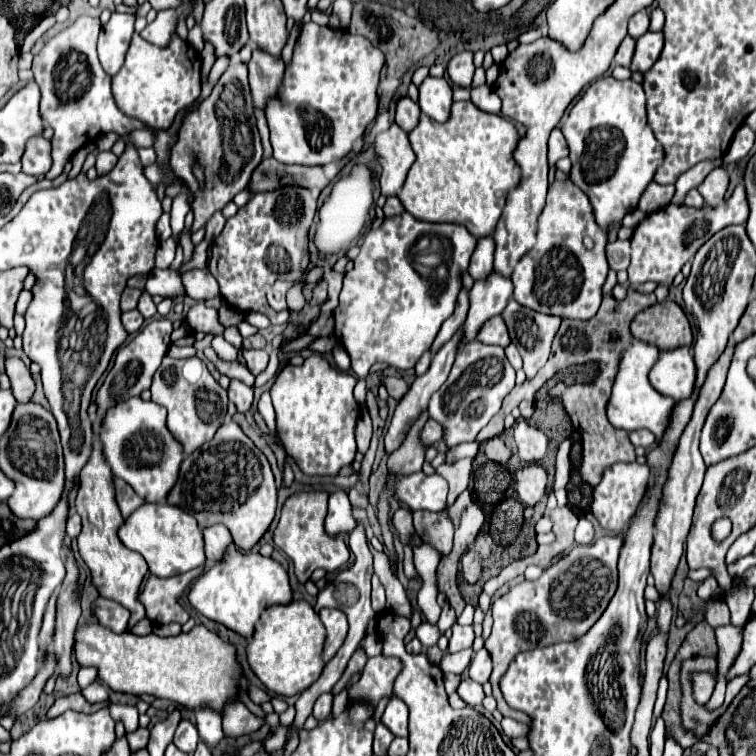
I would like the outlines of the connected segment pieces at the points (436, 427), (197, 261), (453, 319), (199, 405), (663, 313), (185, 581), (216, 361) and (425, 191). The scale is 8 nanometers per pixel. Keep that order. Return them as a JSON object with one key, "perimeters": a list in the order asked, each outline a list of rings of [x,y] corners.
{"perimeters":[[[[431,417],[427,419],[423,431],[421,431],[421,439],[425,445],[433,445],[443,437],[443,425],[439,425],[437,421],[431,421]]],[[[203,239],[199,245],[195,245],[193,261],[187,263],[187,265],[183,265],[179,273],[185,273],[187,269],[197,269],[197,267],[199,267],[199,269],[205,269],[207,263],[209,263],[209,247],[211,247],[211,243],[207,243],[205,239]]],[[[461,289],[459,299],[457,299],[457,307],[455,307],[455,313],[443,323],[441,331],[437,333],[437,337],[435,337],[433,345],[431,345],[431,355],[435,355],[439,351],[439,345],[445,345],[459,331],[459,327],[463,325],[463,321],[467,317],[467,309],[469,309],[469,295],[467,295],[465,289]]],[[[165,357],[161,367],[153,375],[151,395],[157,405],[169,411],[167,429],[183,445],[183,453],[191,455],[195,449],[199,449],[199,445],[211,441],[211,437],[215,437],[215,431],[223,425],[227,417],[227,391],[211,377],[207,367],[203,369],[203,375],[197,383],[189,383],[181,373],[183,365],[185,359]]],[[[675,301],[655,303],[653,307],[637,313],[631,323],[631,333],[635,339],[655,345],[659,351],[693,345],[687,315]]],[[[199,567],[169,579],[149,575],[143,591],[139,593],[139,601],[145,605],[149,620],[155,625],[167,625],[173,621],[185,625],[189,621],[189,613],[179,605],[179,597],[203,571],[205,567]]],[[[211,347],[205,349],[205,357],[217,367],[219,375],[226,375],[229,379],[239,379],[239,381],[243,381],[246,385],[253,386],[255,377],[249,373],[249,369],[247,369],[239,359],[235,359],[235,361],[225,361],[225,359],[221,359]]],[[[471,101],[453,103],[451,117],[447,123],[437,123],[431,121],[427,115],[421,115],[419,125],[409,133],[409,141],[417,159],[397,197],[403,201],[403,207],[421,221],[459,223],[465,225],[469,233],[477,239],[489,237],[493,235],[495,225],[499,223],[499,215],[503,215],[507,193],[515,189],[515,185],[519,185],[521,181],[521,169],[513,159],[513,151],[519,139],[521,137],[511,121],[501,115],[485,113]]]]}

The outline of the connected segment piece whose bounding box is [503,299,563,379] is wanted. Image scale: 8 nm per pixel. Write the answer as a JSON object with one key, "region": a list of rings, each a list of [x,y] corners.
{"region":[[[509,301],[503,311],[503,319],[509,327],[511,341],[517,345],[523,357],[523,371],[527,379],[535,377],[537,371],[547,363],[551,353],[551,341],[559,331],[561,317],[535,313],[527,307],[521,307],[517,301]]]}

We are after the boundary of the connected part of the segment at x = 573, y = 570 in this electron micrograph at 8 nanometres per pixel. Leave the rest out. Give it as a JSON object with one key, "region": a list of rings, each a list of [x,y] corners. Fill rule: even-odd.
{"region":[[[623,533],[605,535],[593,545],[575,545],[559,563],[545,569],[537,581],[523,581],[515,585],[509,593],[493,601],[493,631],[485,641],[485,647],[493,659],[493,697],[497,699],[497,709],[503,713],[503,717],[513,717],[527,725],[531,723],[531,717],[527,717],[523,711],[511,709],[507,701],[503,701],[499,677],[503,677],[503,673],[507,671],[509,661],[513,661],[515,655],[521,651],[579,639],[593,627],[593,623],[603,615],[611,597],[615,595],[617,561],[621,547]]]}

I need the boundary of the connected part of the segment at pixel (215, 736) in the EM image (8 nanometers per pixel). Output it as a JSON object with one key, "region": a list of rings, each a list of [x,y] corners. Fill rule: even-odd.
{"region":[[[205,709],[205,711],[197,711],[195,717],[197,717],[197,731],[199,731],[201,741],[207,743],[209,749],[217,747],[219,741],[225,737],[223,727],[221,727],[221,715],[217,715],[211,709]]]}

